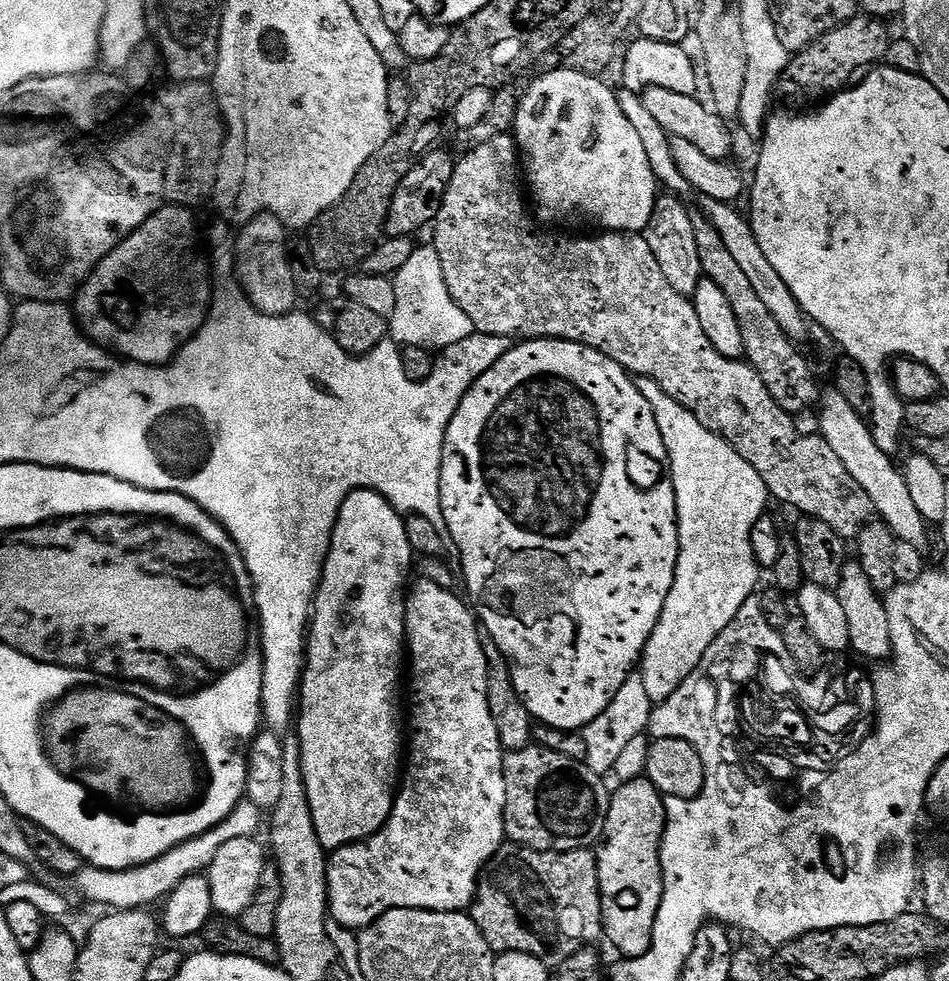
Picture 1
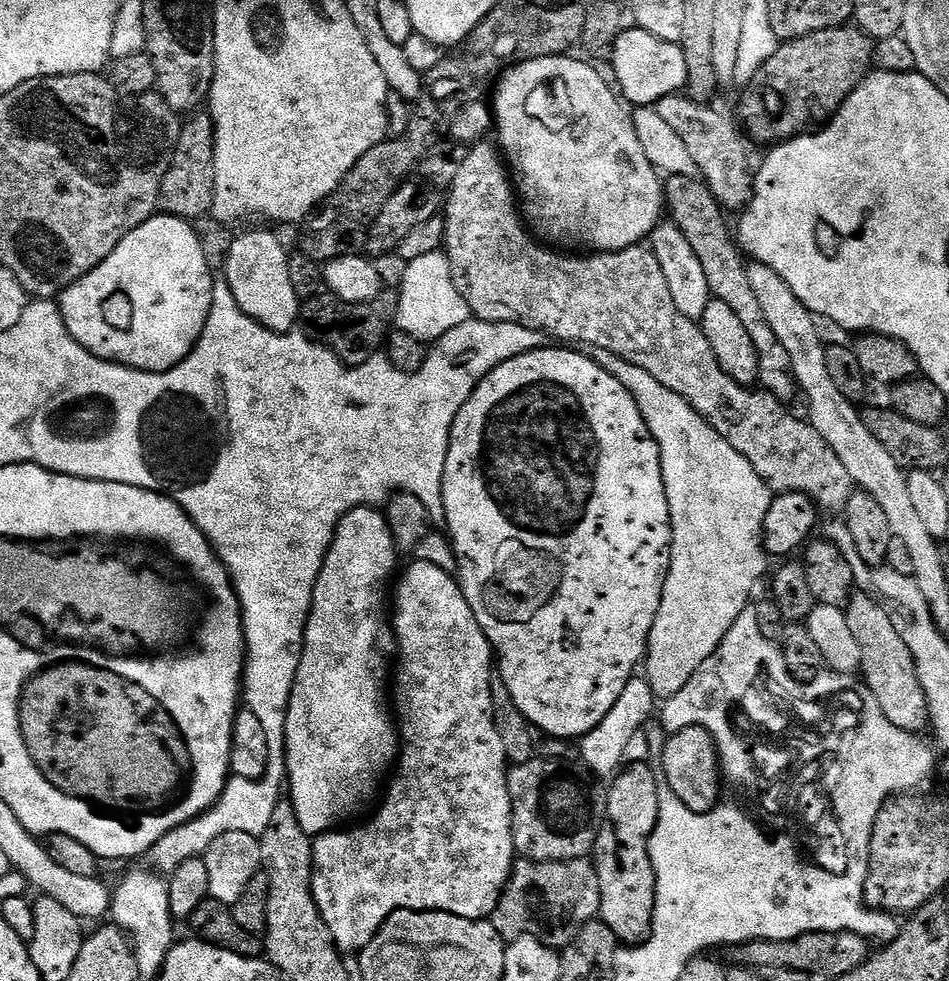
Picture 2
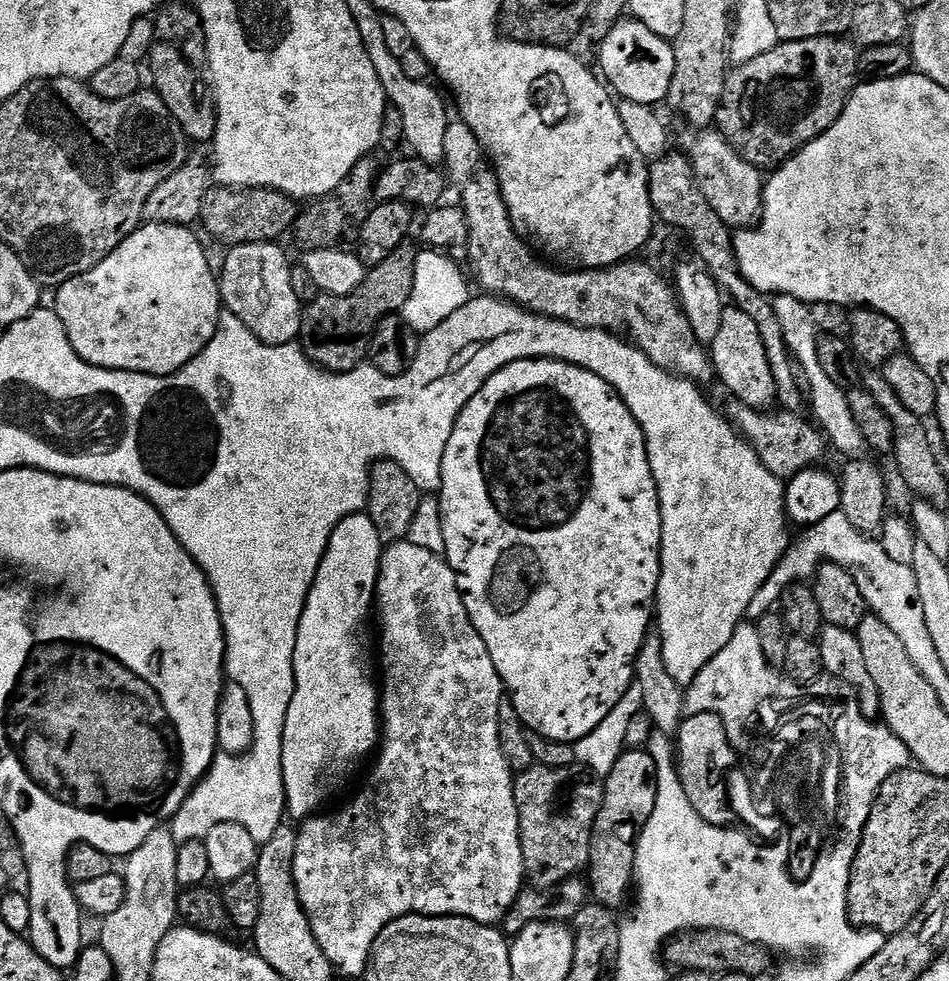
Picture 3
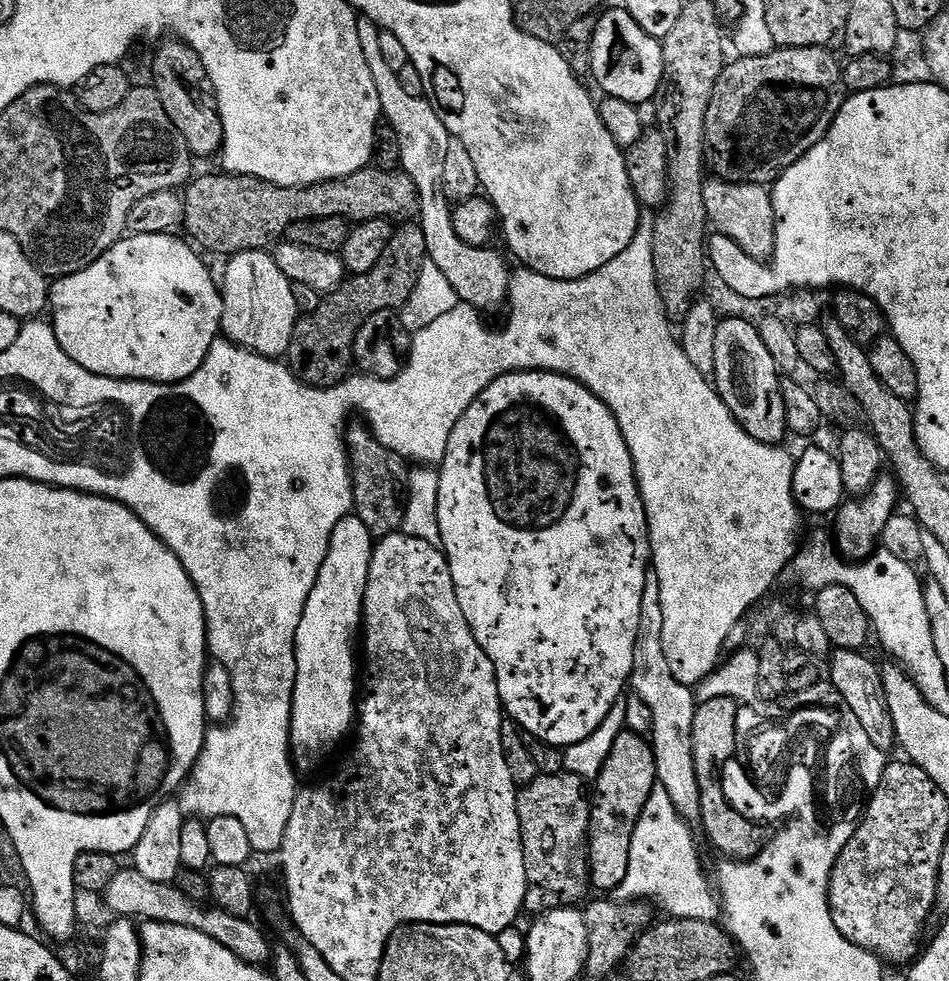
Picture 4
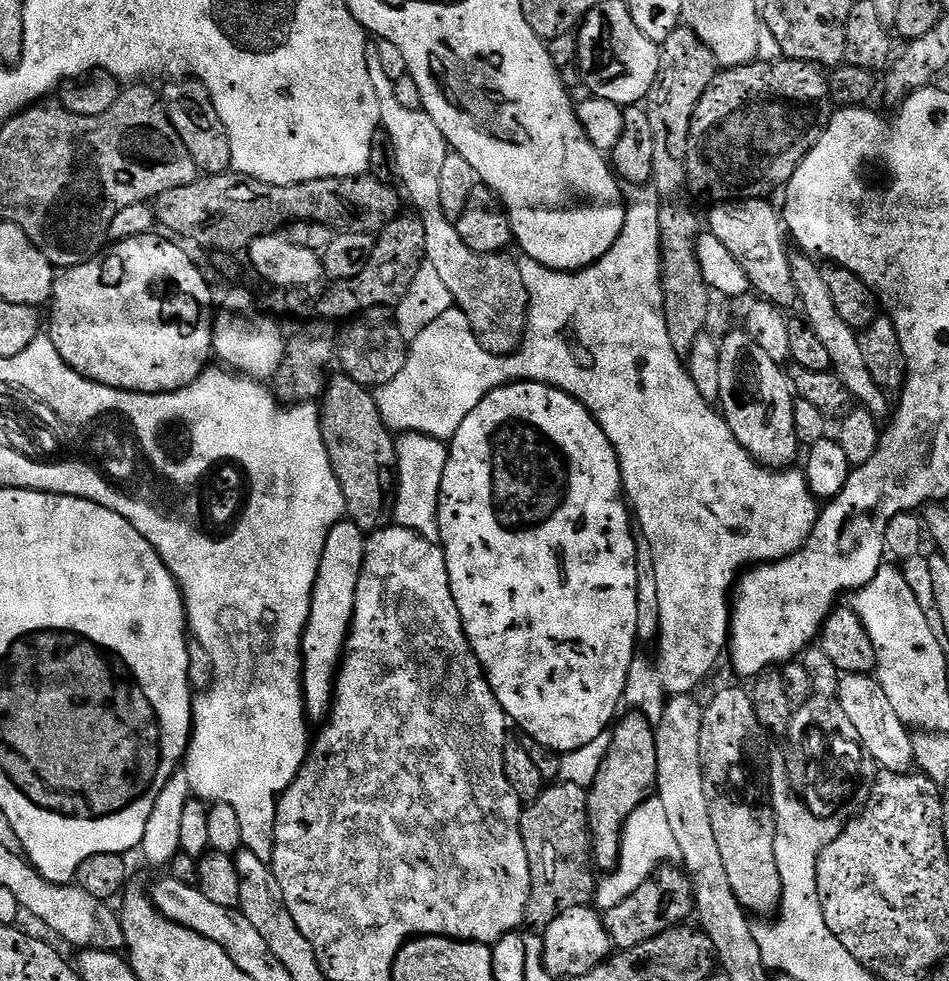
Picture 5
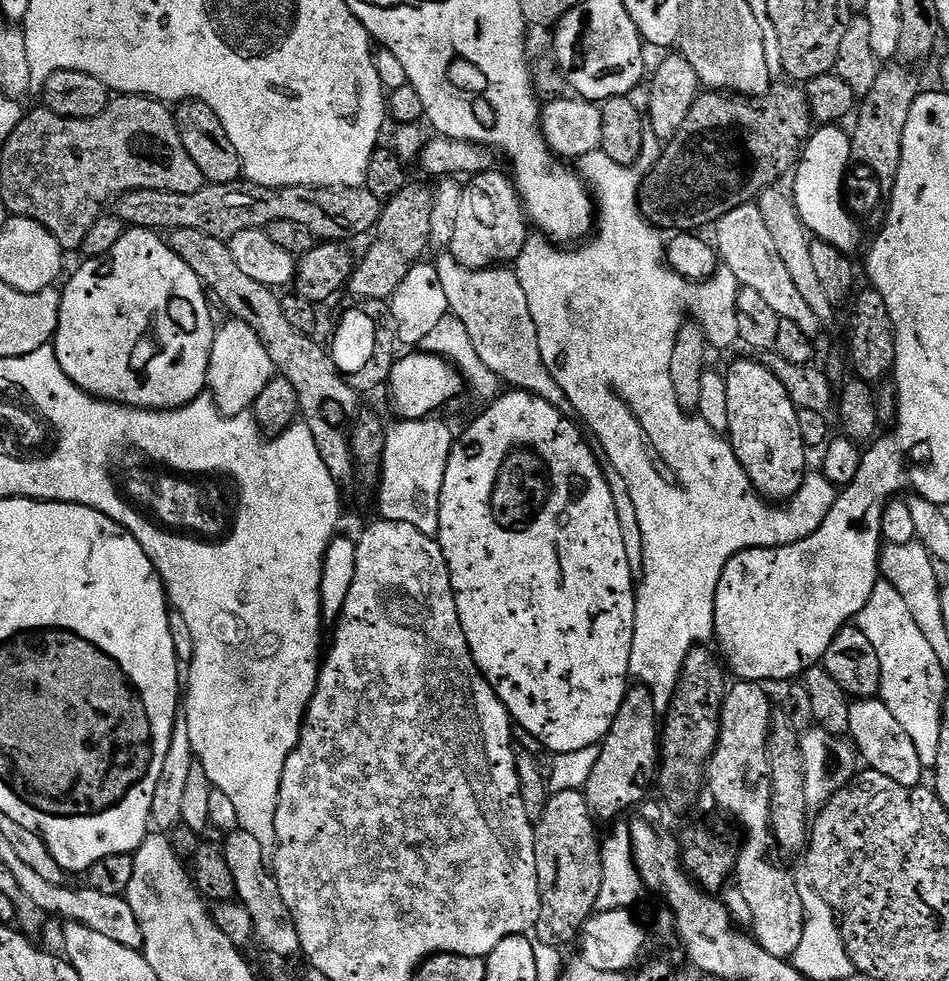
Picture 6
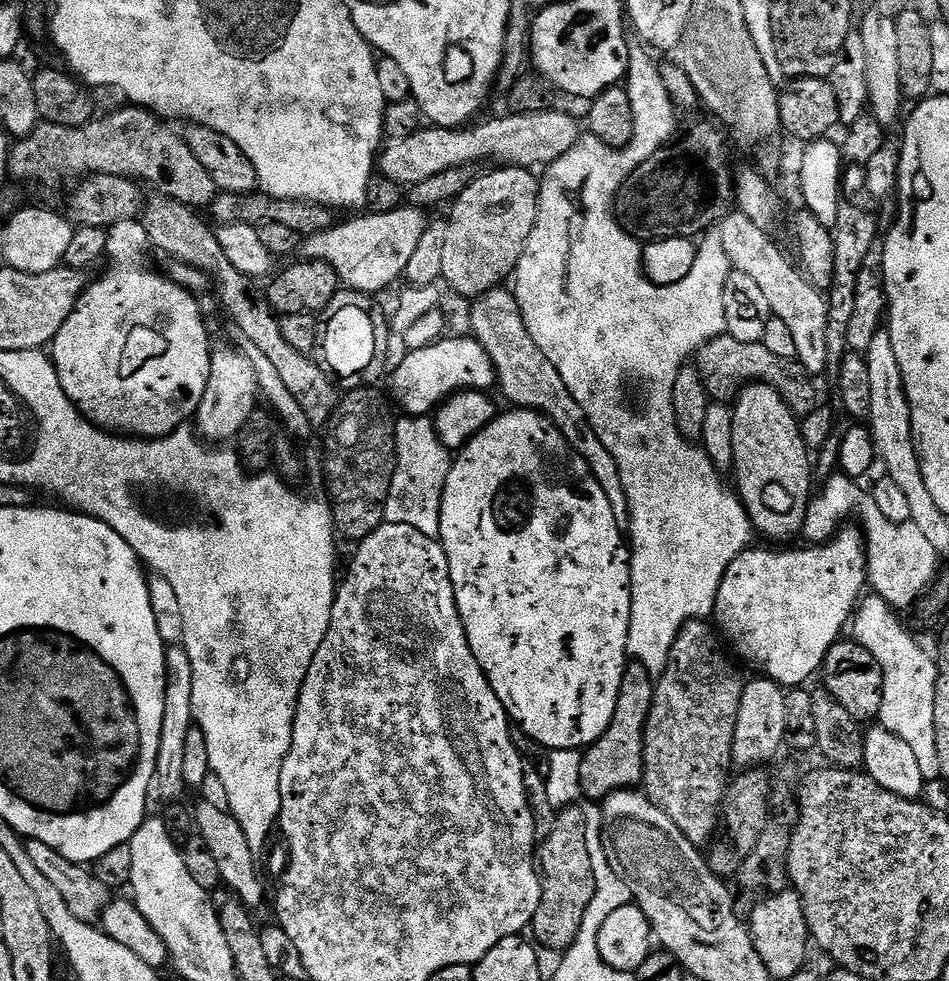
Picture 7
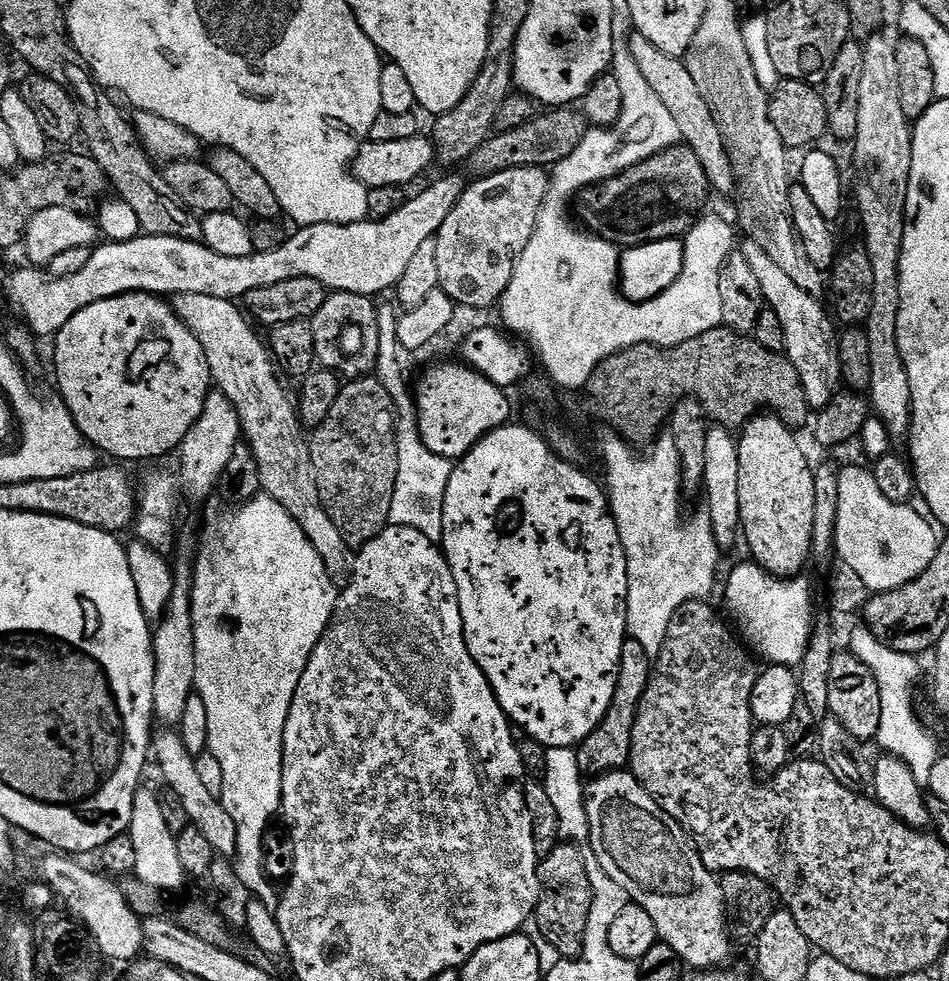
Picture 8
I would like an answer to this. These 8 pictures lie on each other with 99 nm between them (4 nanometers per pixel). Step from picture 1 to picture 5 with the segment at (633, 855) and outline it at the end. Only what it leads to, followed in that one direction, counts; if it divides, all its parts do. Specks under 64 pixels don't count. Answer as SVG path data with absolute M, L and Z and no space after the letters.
M628 710L611 729L610 748L602 759L588 793L588 835L592 838L592 859L601 873L611 874L620 865L622 834L634 810L653 795L658 778L658 746L653 721L639 710Z

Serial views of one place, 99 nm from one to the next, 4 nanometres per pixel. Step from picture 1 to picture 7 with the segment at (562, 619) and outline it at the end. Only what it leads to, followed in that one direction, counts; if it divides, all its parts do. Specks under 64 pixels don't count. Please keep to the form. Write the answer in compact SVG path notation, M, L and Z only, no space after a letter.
M508 411L512 412L505 416L504 413L497 415L495 420L490 421L459 449L453 459L442 494L438 539L444 545L450 566L450 582L454 586L458 614L466 630L468 645L474 658L478 658L494 694L498 694L502 706L508 712L509 721L521 727L545 750L583 750L604 733L606 726L610 726L610 718L614 718L614 706L618 702L618 690L622 686L624 665L629 659L628 631L632 613L630 548L622 526L614 518L614 510L610 510L610 501L606 499L602 486L598 486L590 466L568 445L563 434L538 412Z

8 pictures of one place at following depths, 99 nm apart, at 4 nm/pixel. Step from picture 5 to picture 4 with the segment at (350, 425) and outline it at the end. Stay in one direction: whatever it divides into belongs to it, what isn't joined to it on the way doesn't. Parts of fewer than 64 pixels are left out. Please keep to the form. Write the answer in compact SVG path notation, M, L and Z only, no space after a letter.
M353 423L346 432L348 462L352 469L352 506L354 514L366 522L373 538L397 535L404 526L404 505L408 499L409 465L404 457L379 440L371 428Z

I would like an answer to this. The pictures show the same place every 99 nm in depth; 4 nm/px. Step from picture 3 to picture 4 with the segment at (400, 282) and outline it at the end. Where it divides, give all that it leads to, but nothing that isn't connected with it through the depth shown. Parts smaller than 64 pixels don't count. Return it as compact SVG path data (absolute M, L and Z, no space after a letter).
M401 223L393 231L390 246L386 246L374 270L345 279L340 287L323 297L316 310L297 319L286 357L292 373L303 384L315 388L332 388L341 383L354 364L352 347L358 330L374 314L404 307L410 294L414 294L414 286L418 286L418 274L427 260L426 234L422 234L419 223Z

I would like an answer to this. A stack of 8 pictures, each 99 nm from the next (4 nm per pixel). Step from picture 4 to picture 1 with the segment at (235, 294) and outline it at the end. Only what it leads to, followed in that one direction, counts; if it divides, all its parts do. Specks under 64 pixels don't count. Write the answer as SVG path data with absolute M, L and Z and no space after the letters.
M261 214L239 229L234 240L234 275L249 302L262 314L285 316L297 307L298 297L288 265L286 229L277 216Z

